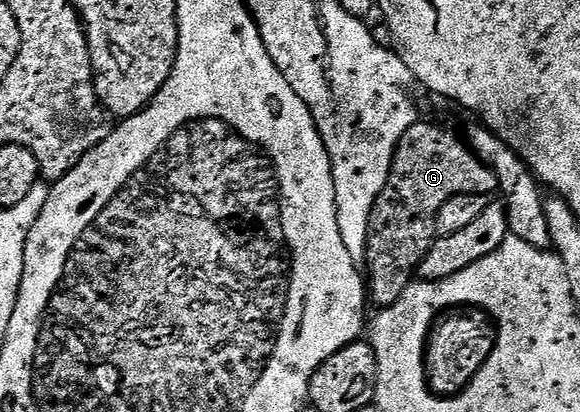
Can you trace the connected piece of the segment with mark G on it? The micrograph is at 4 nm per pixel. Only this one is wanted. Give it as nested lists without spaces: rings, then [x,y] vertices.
[[[416,122],[405,130],[403,140],[405,148],[407,144],[407,172],[396,171],[387,177],[387,185],[375,197],[369,222],[367,223],[367,276],[366,279],[372,280],[375,284],[383,284],[390,274],[391,268],[400,264],[401,267],[407,268],[413,262],[423,259],[424,253],[431,246],[431,241],[436,239],[435,234],[435,215],[437,210],[454,196],[477,196],[486,198],[494,189],[498,189],[500,184],[498,178],[479,160],[468,145],[462,139],[457,140],[451,133],[446,132],[443,128],[438,128],[435,124],[423,124]]]

